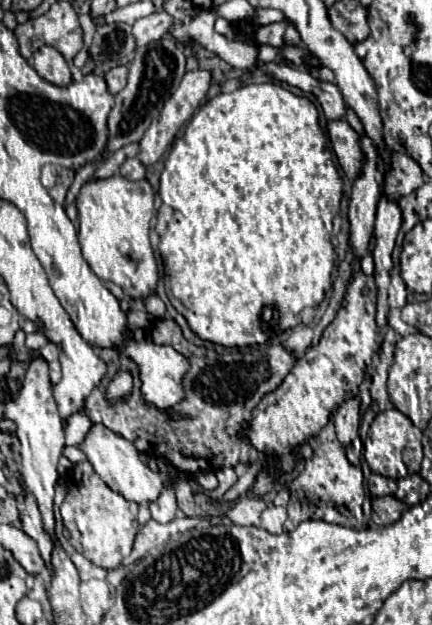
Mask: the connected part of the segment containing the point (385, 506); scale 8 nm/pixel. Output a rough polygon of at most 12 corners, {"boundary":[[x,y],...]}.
{"boundary":[[393,495],[373,499],[377,525],[391,525],[405,505]]}

